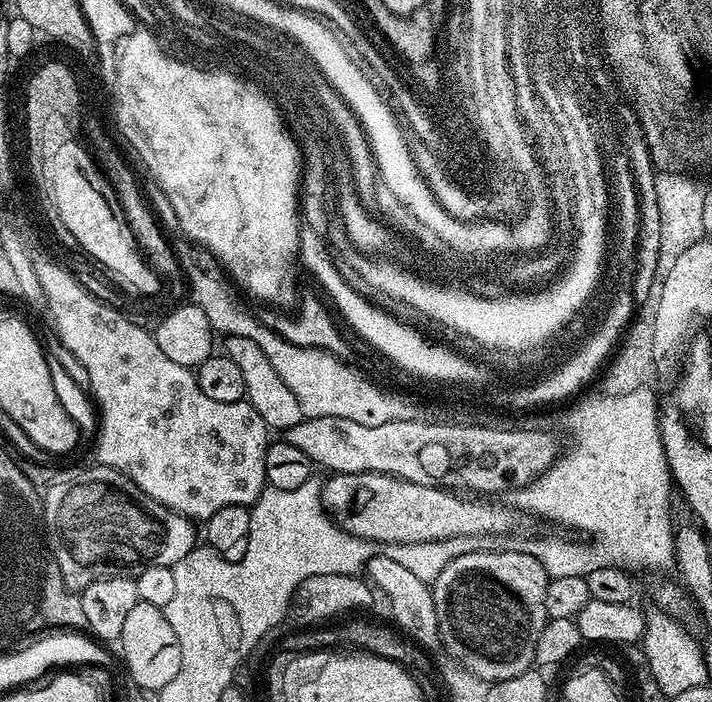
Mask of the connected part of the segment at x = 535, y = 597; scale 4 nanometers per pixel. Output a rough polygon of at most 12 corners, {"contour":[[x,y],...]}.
{"contour":[[528,552],[431,581],[439,643],[487,682],[536,664],[550,577]]}

